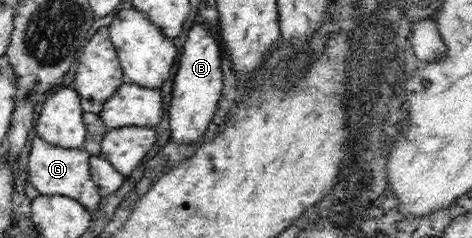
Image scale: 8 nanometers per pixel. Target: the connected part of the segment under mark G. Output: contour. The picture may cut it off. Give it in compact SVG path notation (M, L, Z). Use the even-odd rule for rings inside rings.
M39 135L33 139L28 155L28 180L41 195L65 195L85 206L96 210L102 197L96 183L90 176L90 154L83 148L64 148L45 142Z

